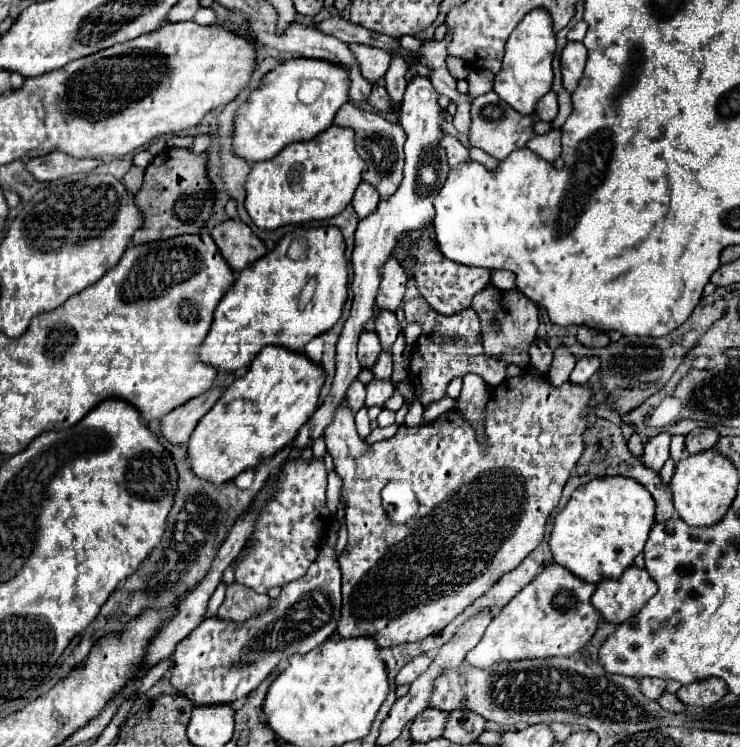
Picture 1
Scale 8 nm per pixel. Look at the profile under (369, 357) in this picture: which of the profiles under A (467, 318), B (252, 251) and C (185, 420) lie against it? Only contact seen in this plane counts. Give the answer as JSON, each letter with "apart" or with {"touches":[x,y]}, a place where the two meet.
{"A":"apart","B":"apart","C":"apart"}

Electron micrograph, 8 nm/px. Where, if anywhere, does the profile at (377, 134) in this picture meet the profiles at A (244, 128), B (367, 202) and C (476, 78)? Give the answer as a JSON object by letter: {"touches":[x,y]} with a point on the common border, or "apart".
{"A":{"touches":[338,110]},"B":{"touches":[374,185]},"C":"apart"}

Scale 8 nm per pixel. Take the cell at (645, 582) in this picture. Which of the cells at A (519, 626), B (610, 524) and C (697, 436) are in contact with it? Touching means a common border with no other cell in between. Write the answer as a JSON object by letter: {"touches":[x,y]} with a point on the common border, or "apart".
{"A":{"touches":[593,605]},"B":{"touches":[615,577]},"C":"apart"}

